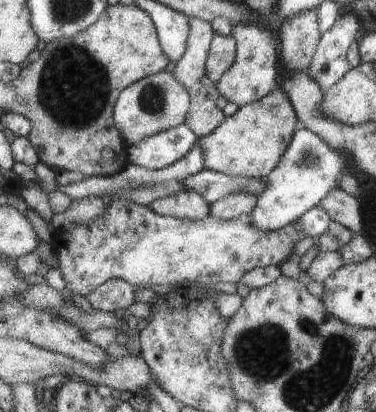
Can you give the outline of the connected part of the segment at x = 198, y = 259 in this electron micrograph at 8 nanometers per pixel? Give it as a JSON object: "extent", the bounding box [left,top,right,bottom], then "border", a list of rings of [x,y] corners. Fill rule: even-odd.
{"extent":[50,198,305,297],"border":[[[123,198],[107,202],[105,214],[95,218],[89,224],[75,224],[71,230],[54,229],[50,244],[58,257],[59,268],[67,288],[85,297],[97,286],[110,279],[125,280],[139,288],[147,284],[165,285],[188,282],[201,286],[225,286],[232,289],[239,283],[245,272],[256,267],[281,264],[291,254],[295,244],[304,238],[305,234],[301,234],[301,224],[298,221],[275,232],[263,232],[253,226],[249,214],[243,214],[235,220],[217,220],[208,215],[202,220],[189,221],[155,214],[149,206]]]}

